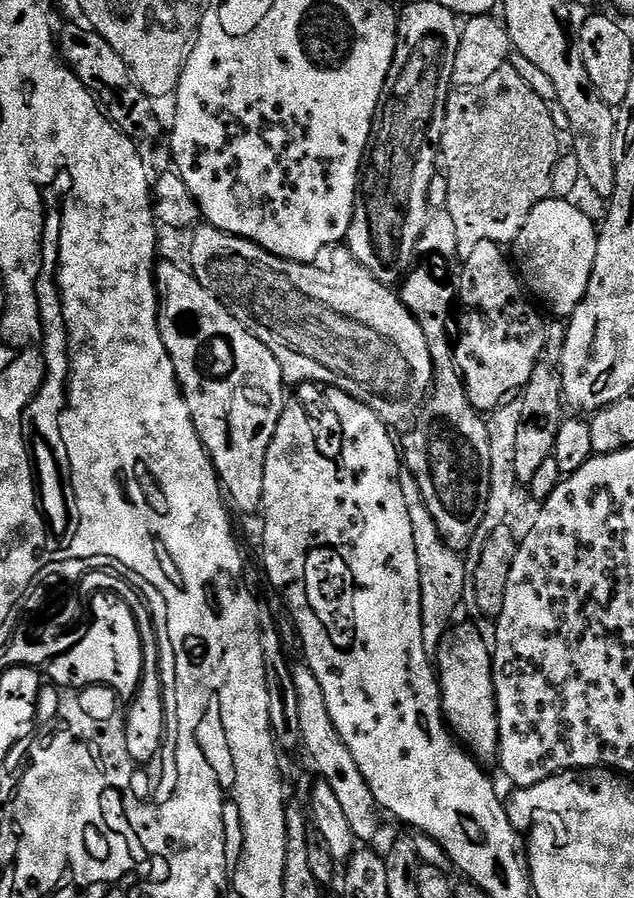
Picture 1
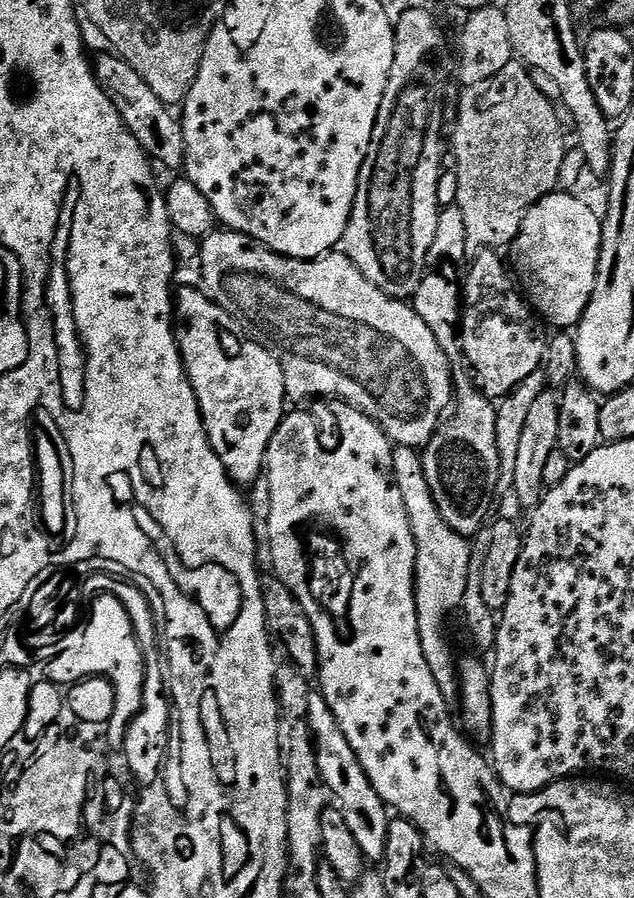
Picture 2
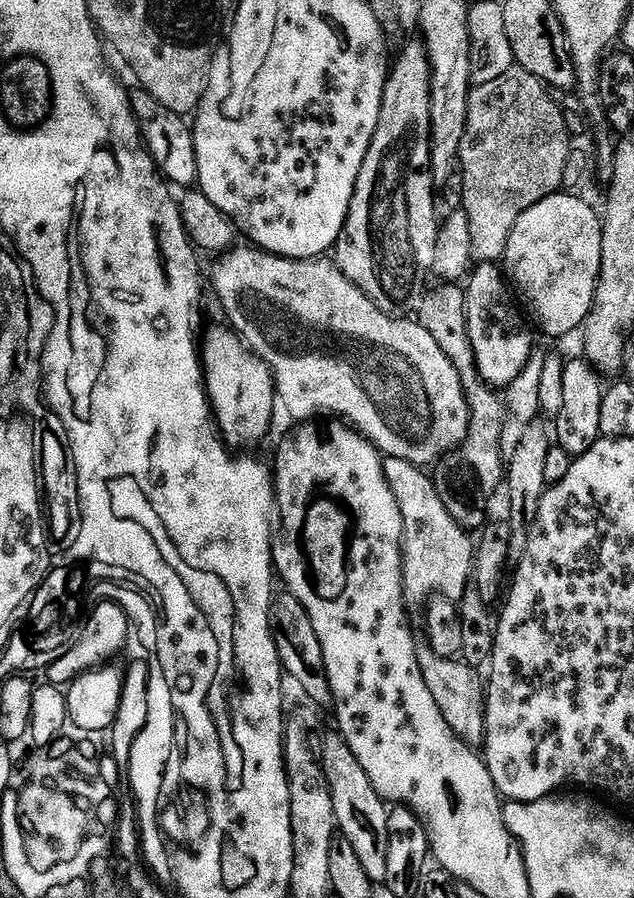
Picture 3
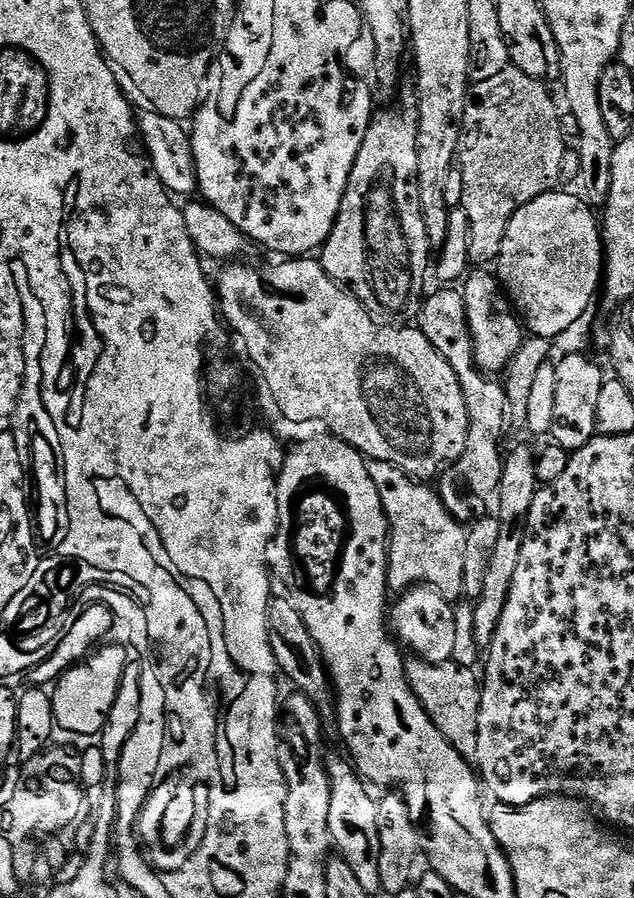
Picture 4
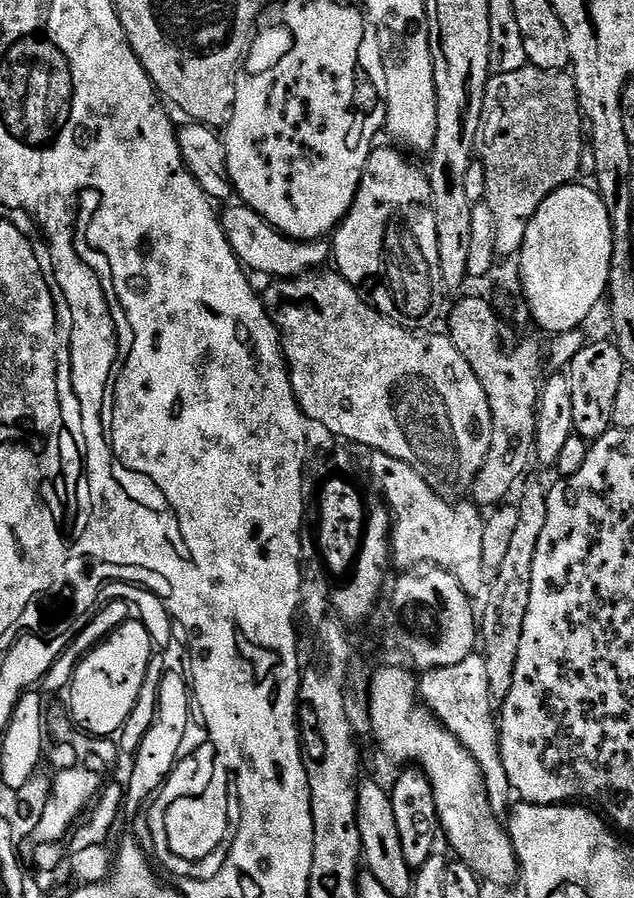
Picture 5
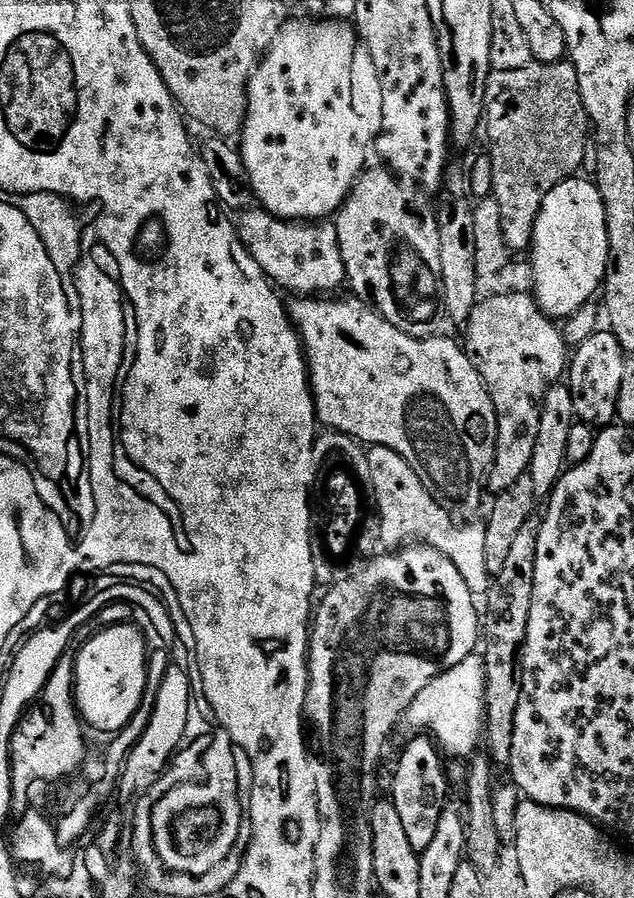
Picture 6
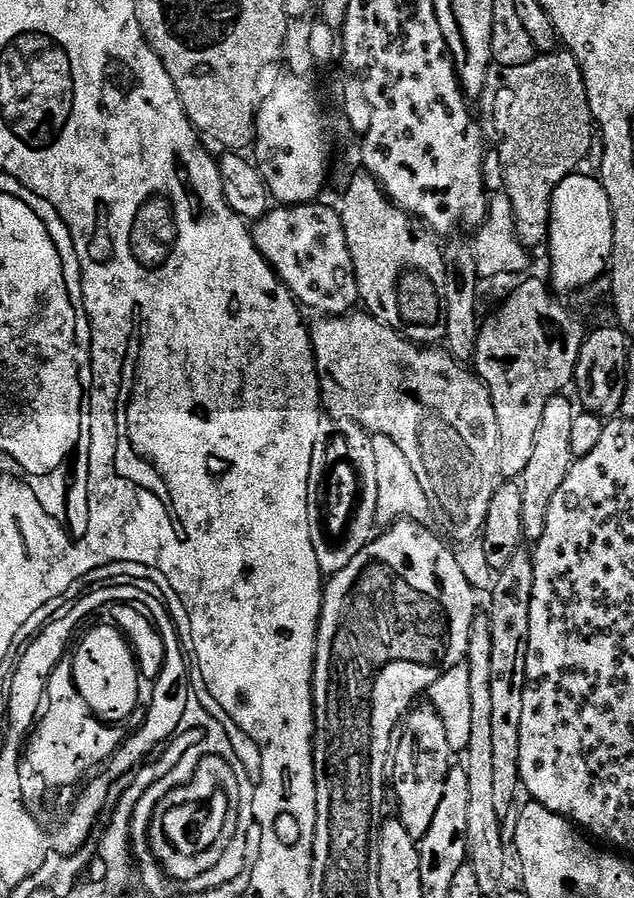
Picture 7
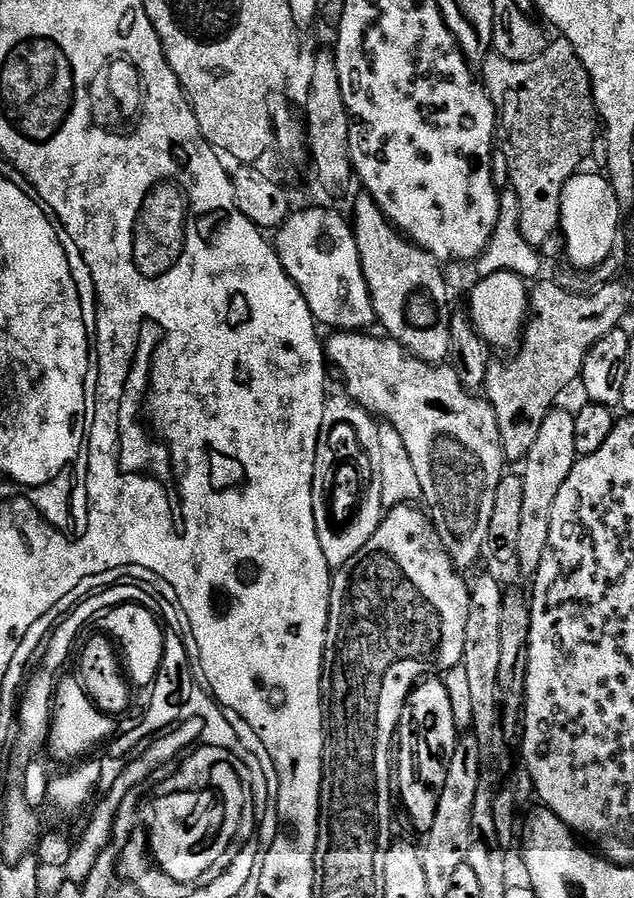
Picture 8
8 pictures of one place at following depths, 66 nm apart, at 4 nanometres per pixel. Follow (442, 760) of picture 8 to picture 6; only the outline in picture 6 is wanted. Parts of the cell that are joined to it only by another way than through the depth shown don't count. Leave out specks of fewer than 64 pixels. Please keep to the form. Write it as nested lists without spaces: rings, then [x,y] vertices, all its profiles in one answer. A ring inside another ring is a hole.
[[[415,735],[399,754],[401,756],[396,764],[396,777],[392,780],[390,799],[398,810],[398,818],[402,818],[402,830],[406,830],[406,839],[419,854],[426,850],[426,846],[430,846],[430,842],[434,842],[434,834],[438,834],[438,822],[446,811],[444,799],[448,796],[448,778],[440,762],[441,749],[436,740],[427,735]]]

